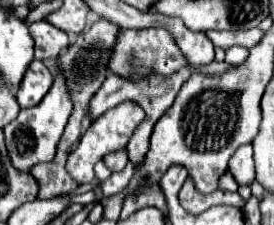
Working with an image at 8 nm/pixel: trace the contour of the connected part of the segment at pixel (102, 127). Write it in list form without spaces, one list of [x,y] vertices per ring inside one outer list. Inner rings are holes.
[[[125,101],[125,103],[117,105],[115,109],[109,109],[107,113],[103,113],[101,117],[97,117],[91,123],[91,127],[87,129],[87,133],[81,137],[77,149],[67,159],[67,171],[69,171],[70,175],[76,181],[79,181],[80,184],[85,184],[87,181],[93,180],[95,177],[93,169],[97,161],[103,159],[107,153],[125,149],[127,141],[131,139],[133,129],[143,121],[143,117],[145,117],[145,111],[137,103],[131,103],[131,101]]]

